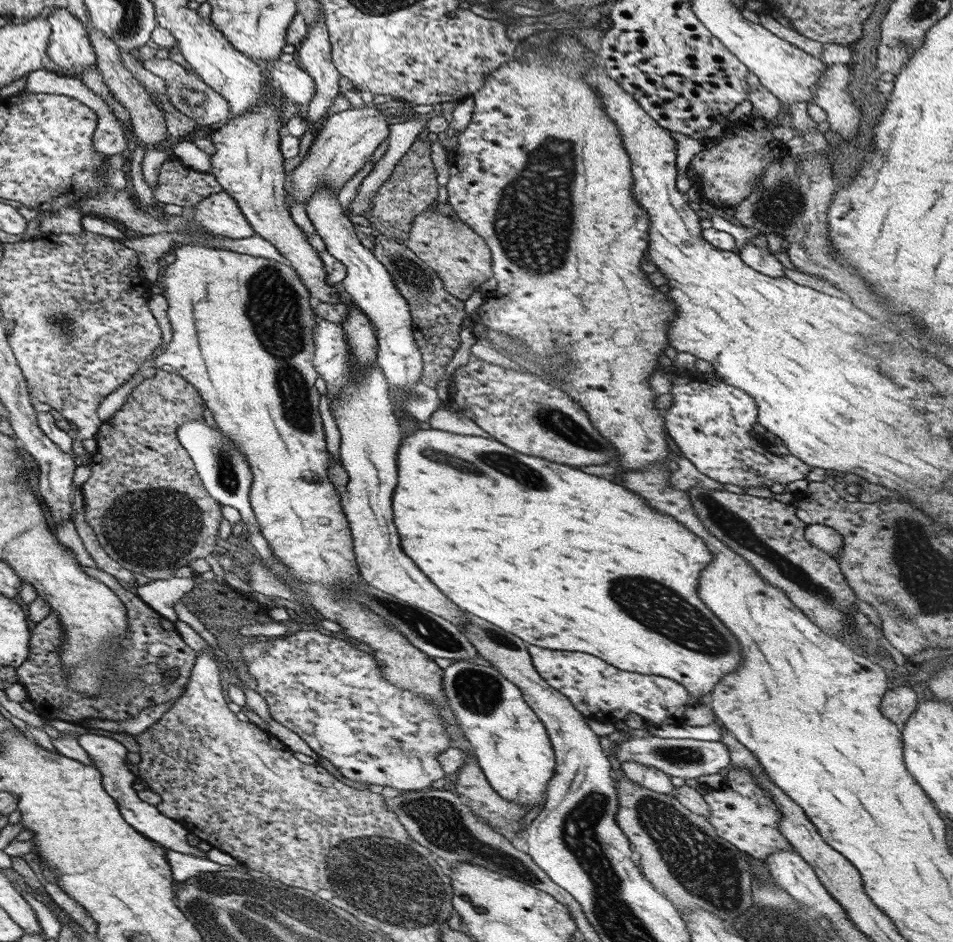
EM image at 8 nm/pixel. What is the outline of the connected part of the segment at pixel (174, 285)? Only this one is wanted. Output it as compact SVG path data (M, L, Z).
M175 243L172 246L168 259L164 261L160 272L159 285L163 285L161 295L168 304L166 316L171 326L171 341L163 348L163 352L154 358L153 368L159 369L164 364L169 364L169 366L176 371L175 373L177 375L185 379L189 385L195 387L195 391L202 399L203 405L212 413L211 416L216 426L219 427L219 431L221 431L225 437L229 437L229 439L234 442L234 446L246 457L247 463L249 463L249 469L251 469L249 505L251 505L251 511L259 526L259 533L263 535L263 538L267 541L267 545L269 545L269 549L271 549L271 555L273 555L279 563L283 563L283 565L289 569L289 574L287 574L289 578L283 578L283 581L291 586L291 589L301 597L302 604L304 604L308 610L313 610L317 617L337 622L341 627L342 634L349 638L355 638L357 642L359 640L368 645L372 649L370 653L378 663L377 667L379 667L381 675L383 675L391 685L403 687L403 689L413 691L413 693L421 693L423 697L427 697L427 699L437 707L437 713L439 713L439 717L441 717L443 723L445 723L445 731L447 731L447 735L449 735L451 747L459 748L457 742L462 741L463 738L459 733L459 728L458 731L457 728L454 728L454 726L457 726L457 720L455 720L455 716L453 716L453 712L451 712L451 708L449 708L447 704L445 694L441 692L443 670L430 660L429 657L422 654L423 652L417 650L415 646L411 646L399 632L395 632L393 628L389 628L387 624L383 624L383 622L379 620L379 616L375 616L371 610L363 608L363 606L357 604L357 602L347 600L345 594L339 594L339 590L337 590L339 586L335 584L335 581L345 581L345 584L343 584L343 591L345 591L345 589L349 589L345 588L347 583L351 585L351 583L365 582L363 578L361 578L358 566L354 560L352 538L350 537L348 524L341 510L340 494L335 490L335 486L331 484L331 478L327 476L327 465L329 465L328 454L324 442L325 435L323 435L323 428L319 412L317 411L319 395L321 394L319 394L313 386L318 376L317 372L315 372L315 368L311 366L312 354L315 348L311 338L311 327L313 327L313 319L315 319L315 314L312 310L314 302L311 301L307 288L303 286L303 282L299 280L299 276L297 276L295 270L285 263L255 255L239 254L239 252L231 250L219 250L219 248L215 246L181 243Z

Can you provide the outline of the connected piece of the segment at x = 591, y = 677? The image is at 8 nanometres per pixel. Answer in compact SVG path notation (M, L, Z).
M527 646L535 672L552 689L559 691L584 717L619 721L627 712L638 714L649 726L684 724L683 710L692 705L679 683L660 676L616 669L592 656L566 650L547 650Z

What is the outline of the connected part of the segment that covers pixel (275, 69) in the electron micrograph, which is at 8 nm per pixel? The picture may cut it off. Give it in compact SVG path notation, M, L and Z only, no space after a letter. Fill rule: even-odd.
M277 58L273 61L265 61L265 67L283 95L295 104L309 103L311 95L315 93L315 84L311 76L295 61L287 63Z

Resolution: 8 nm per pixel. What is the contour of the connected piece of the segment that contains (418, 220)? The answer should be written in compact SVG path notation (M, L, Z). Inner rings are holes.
M433 201L429 211L413 217L406 245L417 258L430 266L443 281L443 289L459 300L465 301L479 284L492 277L491 254L485 241L467 224L463 223L455 209L447 202Z

